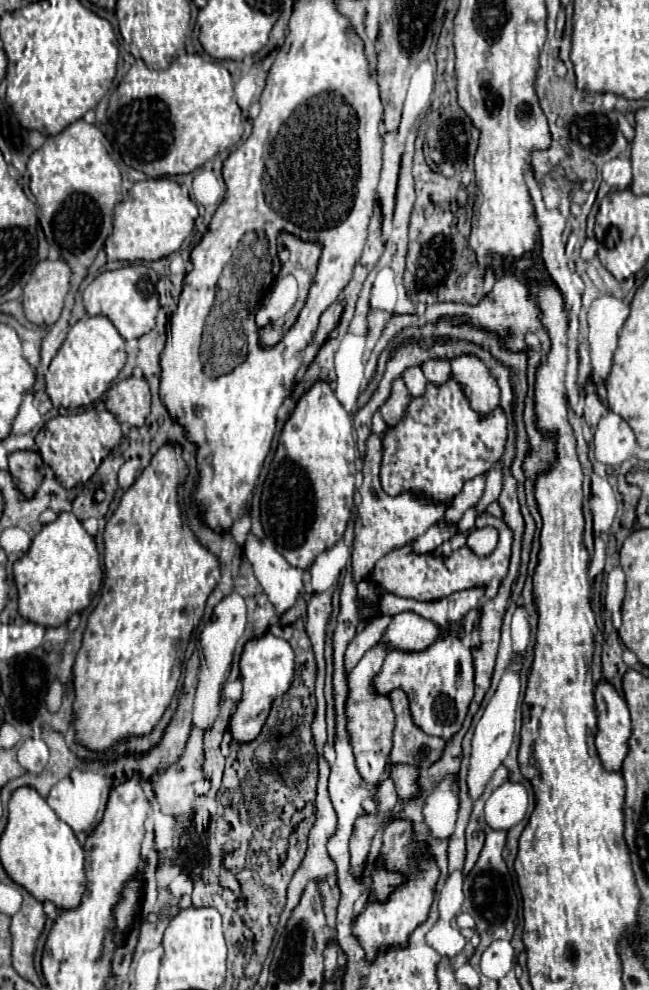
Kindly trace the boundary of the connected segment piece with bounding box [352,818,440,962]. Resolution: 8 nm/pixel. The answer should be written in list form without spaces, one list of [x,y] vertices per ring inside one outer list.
[[[392,818],[382,830],[382,846],[378,858],[382,860],[384,870],[404,874],[404,882],[398,884],[394,892],[390,892],[386,902],[372,898],[354,922],[352,934],[358,938],[358,944],[362,946],[368,962],[372,962],[382,952],[408,946],[410,934],[428,920],[428,912],[434,902],[436,882],[440,878],[440,868],[434,856],[428,852],[426,842],[418,842],[414,838],[414,824],[404,818]]]

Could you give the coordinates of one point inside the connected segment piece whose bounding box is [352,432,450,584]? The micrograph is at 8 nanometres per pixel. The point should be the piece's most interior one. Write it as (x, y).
(384, 522)

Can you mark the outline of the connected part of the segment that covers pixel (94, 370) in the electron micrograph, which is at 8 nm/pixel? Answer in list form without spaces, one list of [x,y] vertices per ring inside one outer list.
[[[84,316],[78,320],[70,328],[45,376],[45,390],[53,405],[47,414],[48,419],[56,417],[60,407],[76,410],[80,406],[94,403],[96,398],[100,398],[110,388],[124,364],[124,338],[106,316]]]

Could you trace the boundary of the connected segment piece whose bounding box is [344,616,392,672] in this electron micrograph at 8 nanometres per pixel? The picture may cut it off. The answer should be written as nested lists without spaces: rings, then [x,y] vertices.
[[[378,616],[376,620],[372,620],[372,624],[366,624],[366,628],[356,634],[356,638],[350,642],[346,656],[344,656],[346,672],[350,672],[360,662],[360,658],[370,650],[370,646],[378,644],[378,640],[384,634],[390,620],[392,620],[390,616]]]

